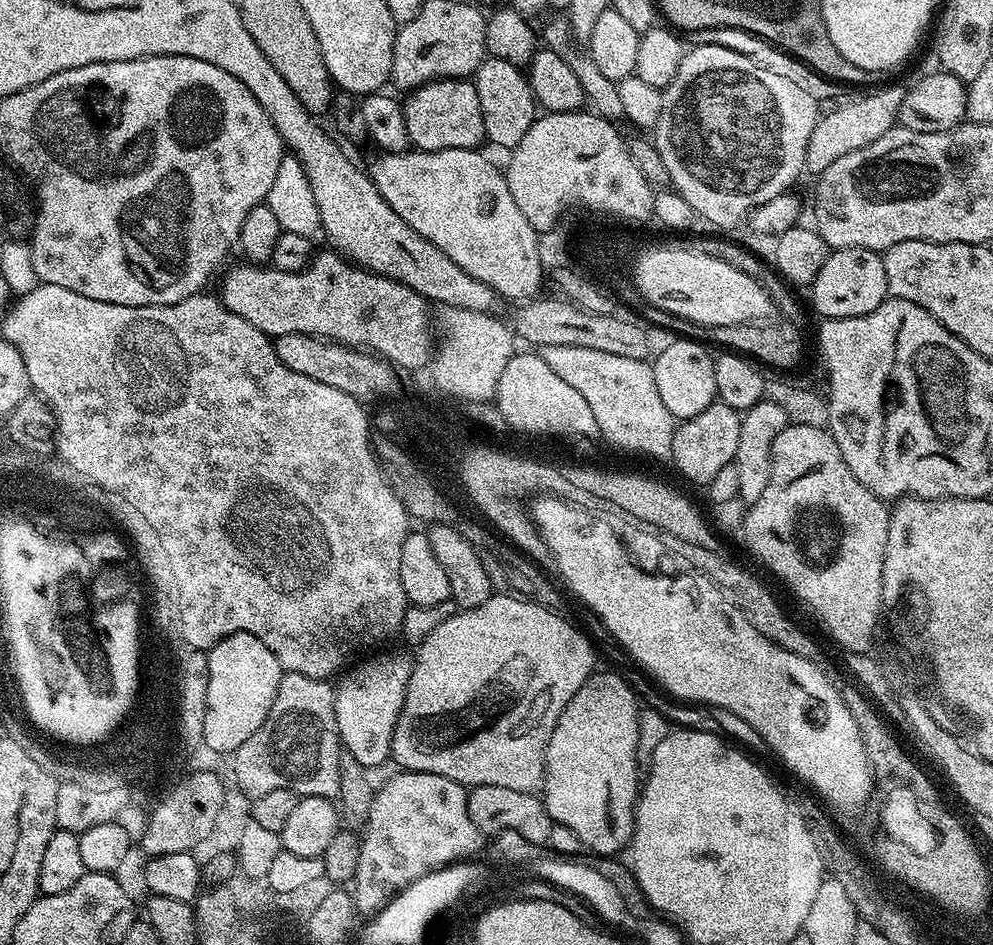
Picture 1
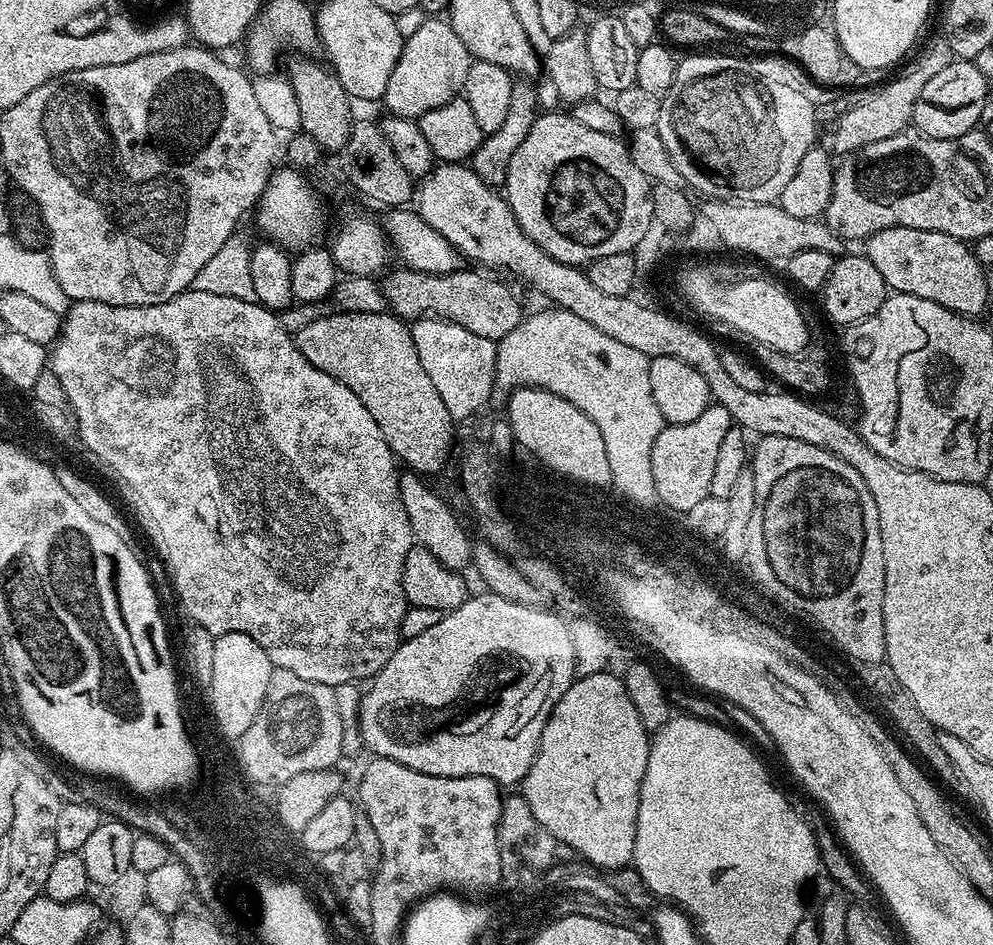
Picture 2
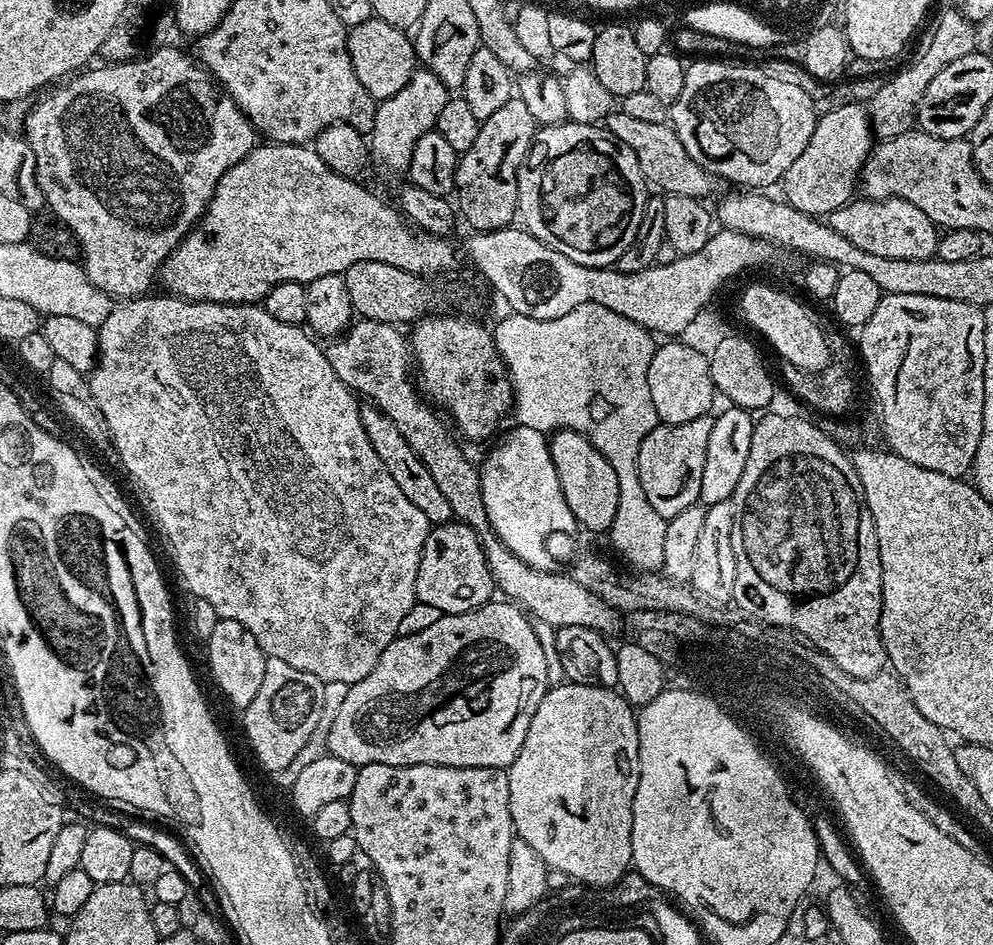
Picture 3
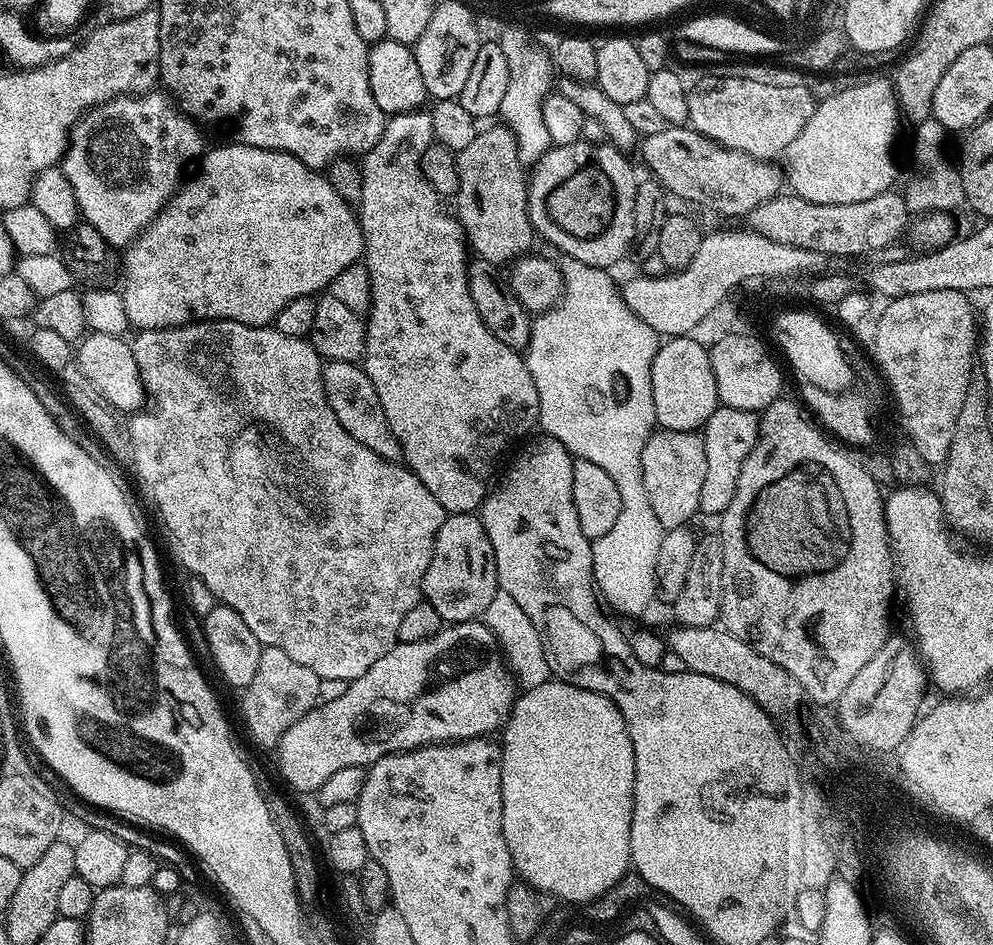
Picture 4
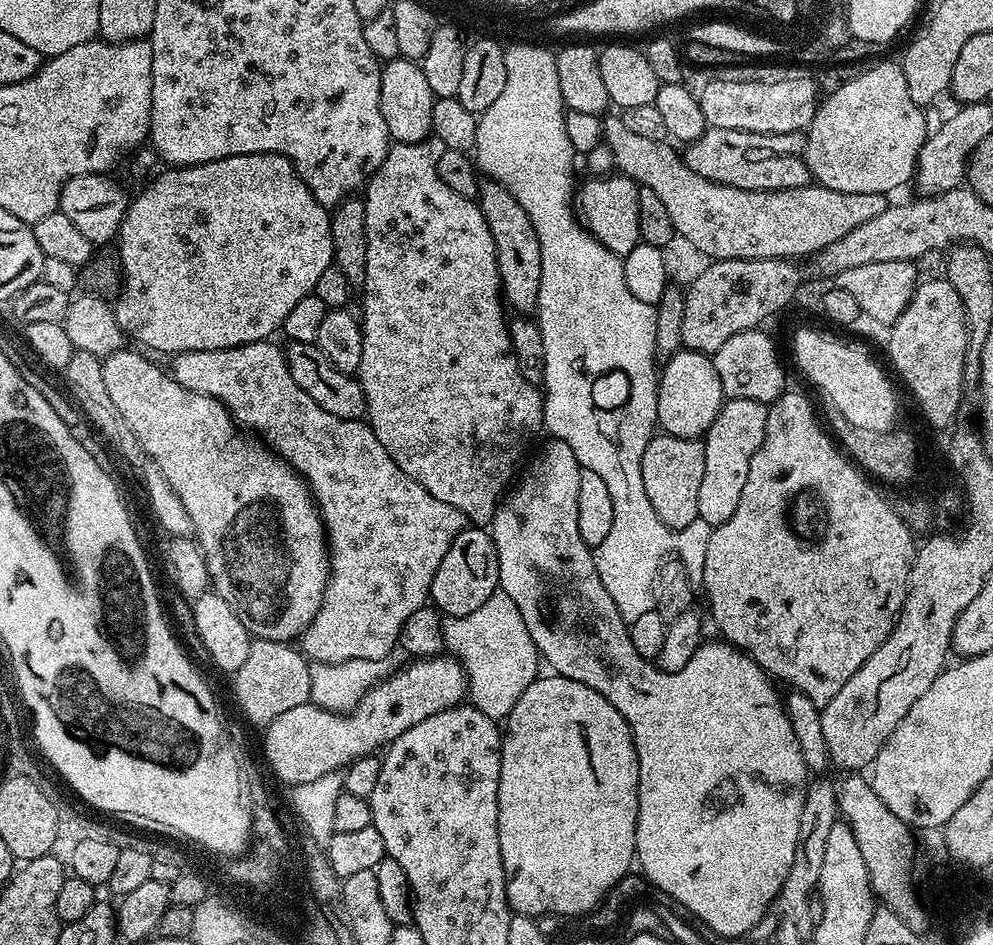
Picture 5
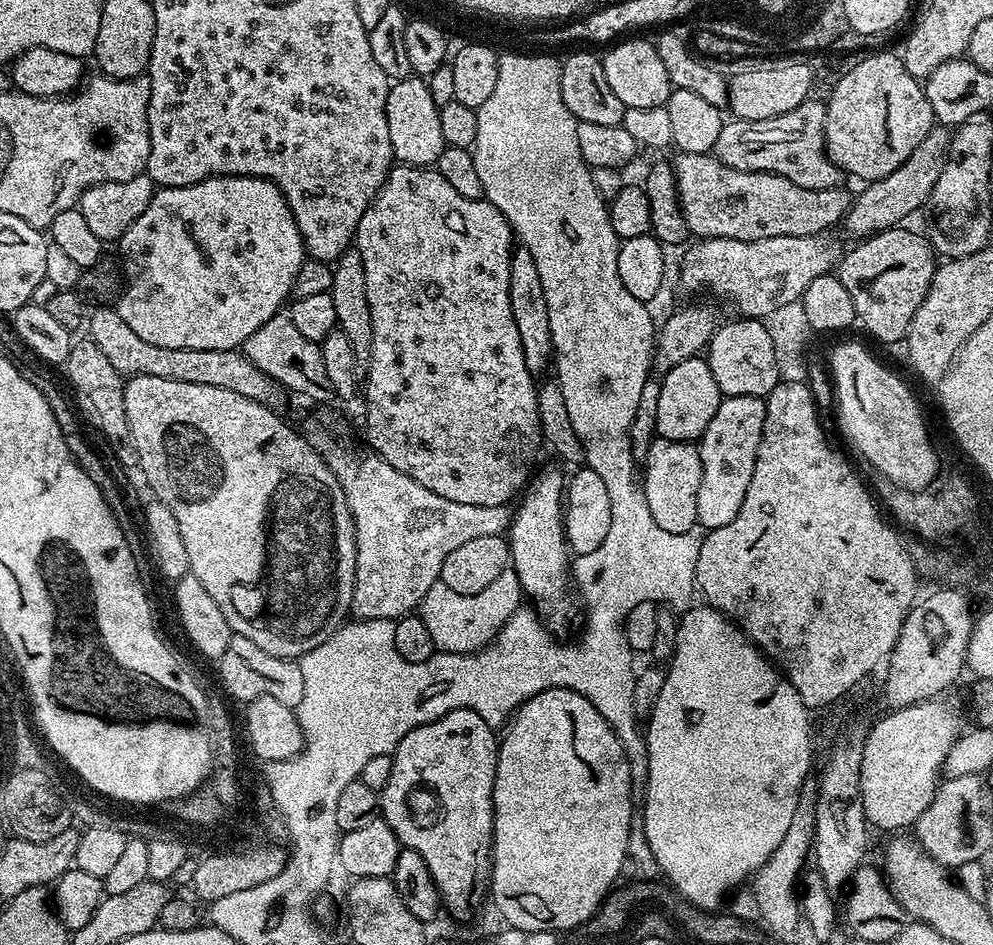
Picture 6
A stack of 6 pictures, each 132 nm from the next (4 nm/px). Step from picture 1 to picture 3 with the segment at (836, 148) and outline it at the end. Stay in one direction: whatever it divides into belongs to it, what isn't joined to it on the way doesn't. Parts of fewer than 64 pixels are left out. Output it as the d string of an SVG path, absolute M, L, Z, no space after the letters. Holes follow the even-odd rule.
M948 6L948 9L938 13L936 21L930 24L919 33L920 45L917 46L912 61L901 72L887 77L882 90L878 90L878 94L874 94L870 101L872 131L880 140L898 138L898 134L913 131L917 127L916 115L922 102L922 94L926 94L926 86L930 86L930 82L934 82L934 78L941 70L946 70L950 62L958 62L958 58L966 58L966 54L976 51L976 30L973 21L967 20L955 7Z

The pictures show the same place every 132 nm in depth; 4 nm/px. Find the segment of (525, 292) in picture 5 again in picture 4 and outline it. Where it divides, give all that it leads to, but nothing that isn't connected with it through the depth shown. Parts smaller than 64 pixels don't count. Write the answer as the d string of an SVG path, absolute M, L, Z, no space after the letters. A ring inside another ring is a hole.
M496 122L493 128L481 127L477 131L474 142L470 142L466 150L456 153L456 165L458 166L458 190L454 197L454 203L456 203L454 215L464 228L471 251L479 259L497 266L511 265L521 256L531 253L534 229L528 213L529 177L526 175L526 165L518 154L518 142L514 134L500 122Z

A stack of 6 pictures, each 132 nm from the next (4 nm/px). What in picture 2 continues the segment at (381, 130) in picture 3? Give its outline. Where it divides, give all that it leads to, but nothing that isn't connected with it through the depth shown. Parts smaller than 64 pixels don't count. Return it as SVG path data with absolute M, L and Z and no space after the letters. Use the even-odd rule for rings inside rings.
M424 19L428 20L422 21L412 33L407 33L394 74L390 74L390 82L386 82L382 104L393 116L416 120L438 106L446 106L446 102L463 93L466 74L470 74L470 66L474 63L466 46L462 46L462 38L454 34L447 19Z

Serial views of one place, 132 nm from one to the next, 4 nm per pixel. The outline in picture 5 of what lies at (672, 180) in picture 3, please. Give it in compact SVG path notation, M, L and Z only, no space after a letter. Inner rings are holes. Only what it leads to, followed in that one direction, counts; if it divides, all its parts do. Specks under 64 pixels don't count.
M707 127L693 144L683 149L682 155L694 174L702 174L702 178L710 178L710 182L742 190L805 188L812 180L804 161L804 136L798 132L758 134Z

